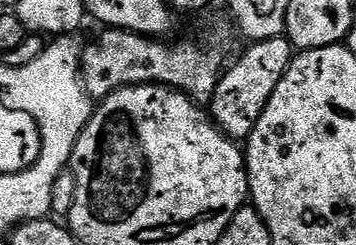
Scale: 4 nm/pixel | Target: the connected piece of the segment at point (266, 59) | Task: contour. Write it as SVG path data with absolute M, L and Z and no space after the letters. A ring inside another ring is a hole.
M284 36L259 40L250 43L248 47L234 64L232 61L222 71L221 80L215 86L215 94L207 105L214 124L230 140L238 142L248 140L251 130L255 130L255 122L259 122L271 94L275 94L275 86L279 86L279 82L285 77L289 63L295 55L293 45Z

